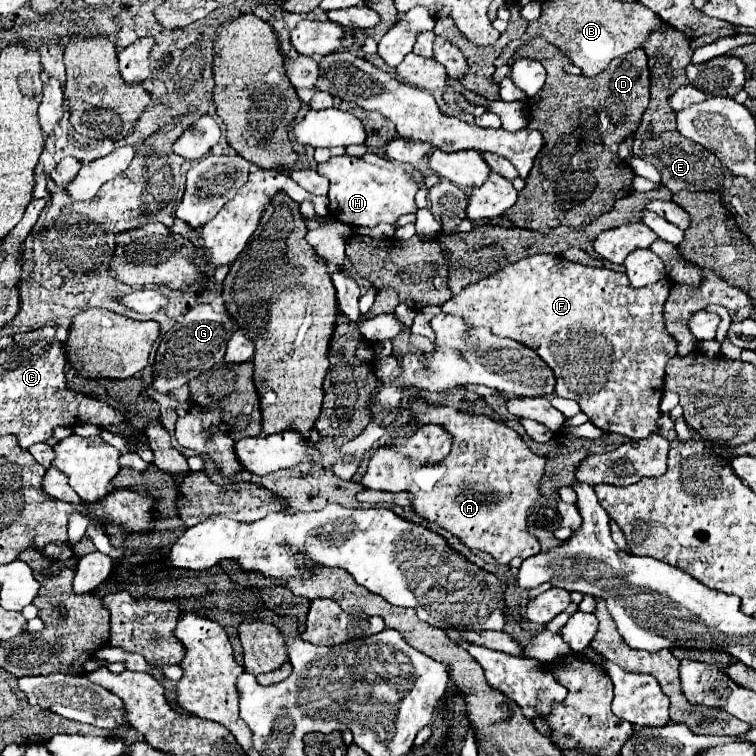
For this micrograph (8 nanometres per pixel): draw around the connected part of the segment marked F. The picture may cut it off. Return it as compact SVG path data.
M532 255L510 265L488 279L464 287L442 305L444 313L462 317L472 327L486 327L498 337L508 337L534 349L556 375L556 395L576 399L582 413L602 431L622 433L630 439L644 439L658 429L660 401L665 367L670 350L678 344L667 332L664 304L670 293L670 281L660 279L646 287L630 287L626 273L586 267L566 261L560 255Z

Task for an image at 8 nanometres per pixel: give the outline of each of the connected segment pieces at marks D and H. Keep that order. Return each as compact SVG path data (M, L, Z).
M534 39L532 43L530 43L530 47L526 47L526 49L516 49L516 53L514 53L514 57L510 59L510 65L512 65L512 61L516 61L518 57L528 57L528 51L530 51L530 57L534 57L534 59L538 59L538 61L542 61L542 65L546 67L546 71L548 71L548 77L546 77L546 85L540 89L540 93L536 93L536 97L534 99L530 99L528 101L528 113L530 113L530 127L534 127L534 129L538 129L538 131L542 131L542 135L544 135L544 149L542 149L542 153L536 157L536 161L534 161L534 167L532 167L532 171L530 171L530 175L528 175L528 179L526 179L526 187L518 193L518 201L516 201L516 205L512 207L512 209L508 209L508 213L504 213L510 221L514 221L514 225L516 227L526 227L526 229L552 229L552 227L556 227L556 225L570 225L570 227L584 227L584 225L588 225L588 223L592 223L592 221L596 221L602 213L606 213L608 209L612 209L612 205L614 205L614 201L618 201L620 197L626 197L628 193L630 193L630 179L634 177L634 173L632 173L632 169L628 167L624 167L624 163L620 163L620 159L618 159L618 145L622 143L622 141L626 141L626 137L628 135L632 135L636 129L638 129L638 125L640 125L640 119L642 119L642 113L646 111L646 107L648 107L648 99L650 99L650 73L648 73L648 65L646 65L646 53L644 53L644 49L636 49L636 51L632 51L632 53L626 53L624 57L618 57L618 59L614 59L612 63L610 63L610 67L608 69L604 69L602 73L600 73L600 79L598 77L594 77L594 79L588 79L588 77L578 77L578 75L570 75L570 73L566 73L564 71L564 67L566 65L570 65L570 57L568 55L564 55L556 45L550 45L550 43L546 43L544 39Z
M372 151L362 157L332 157L326 163L318 165L318 173L330 181L330 215L336 221L342 221L352 227L376 227L380 223L396 225L398 217L406 213L416 213L414 195L418 191L416 181L404 173L402 165L384 159Z

